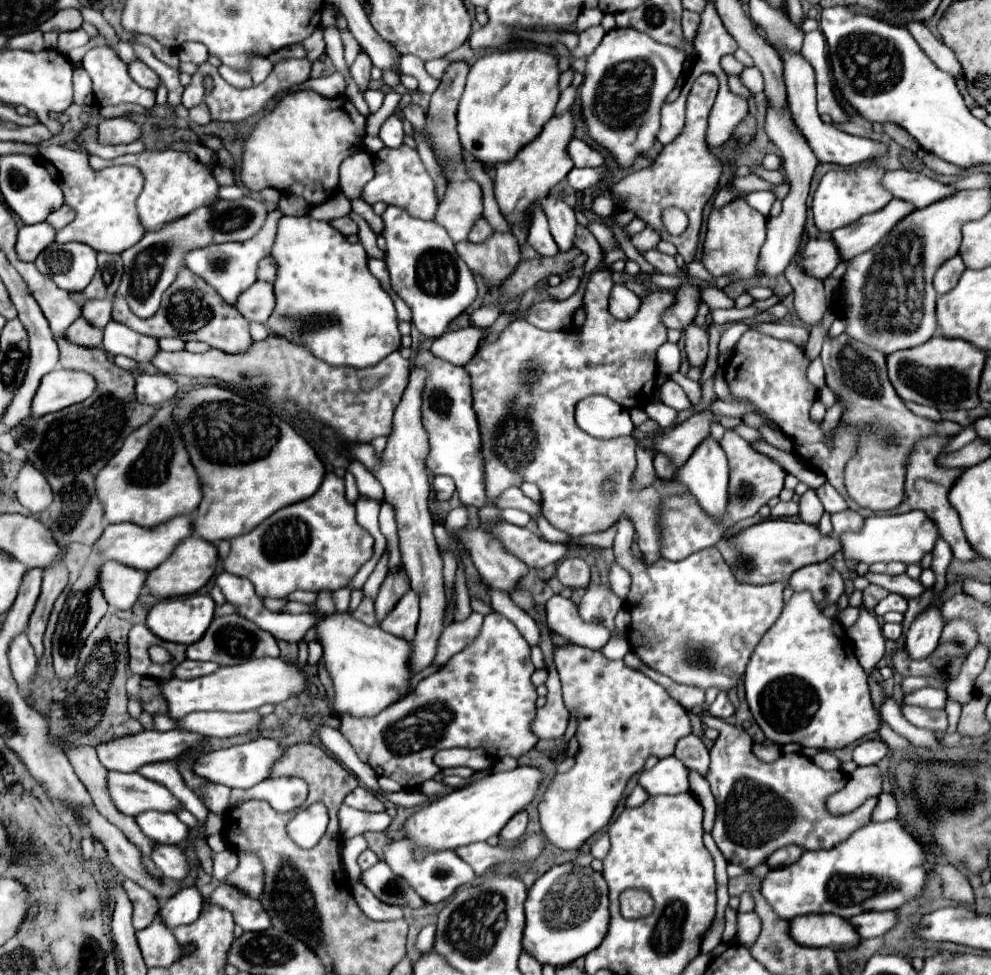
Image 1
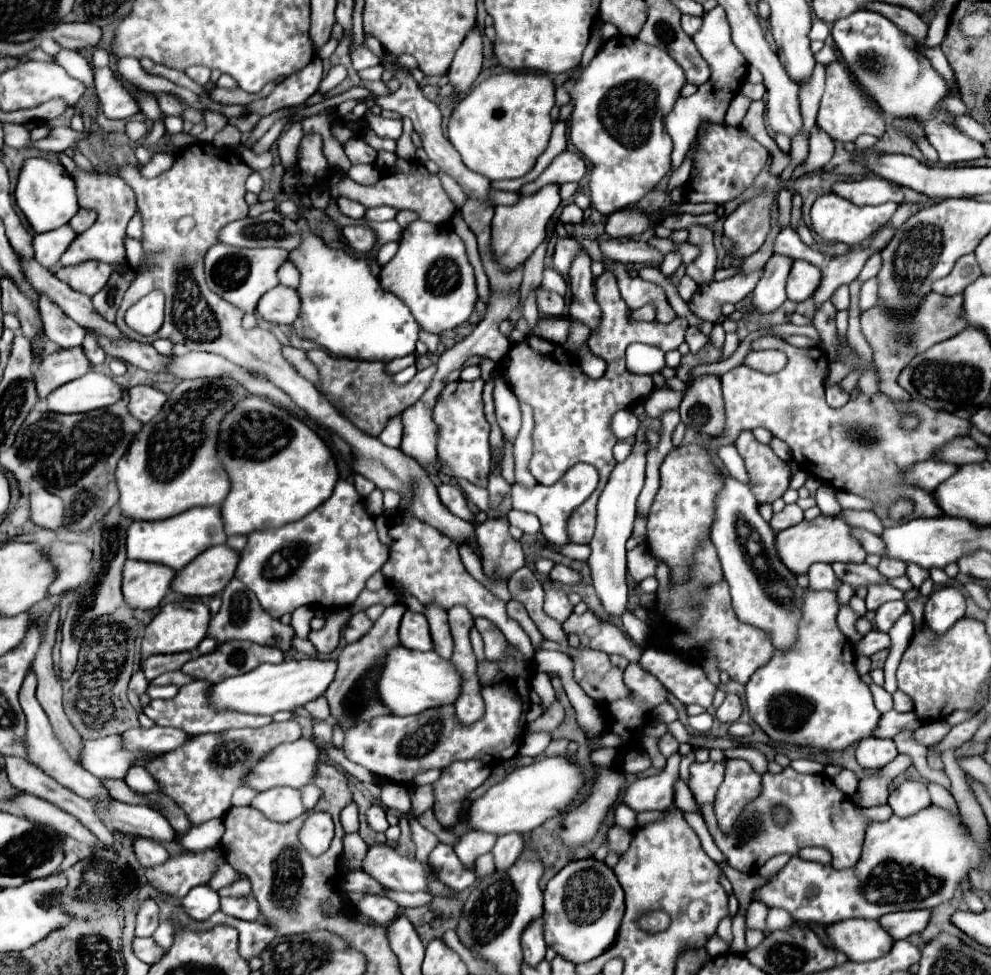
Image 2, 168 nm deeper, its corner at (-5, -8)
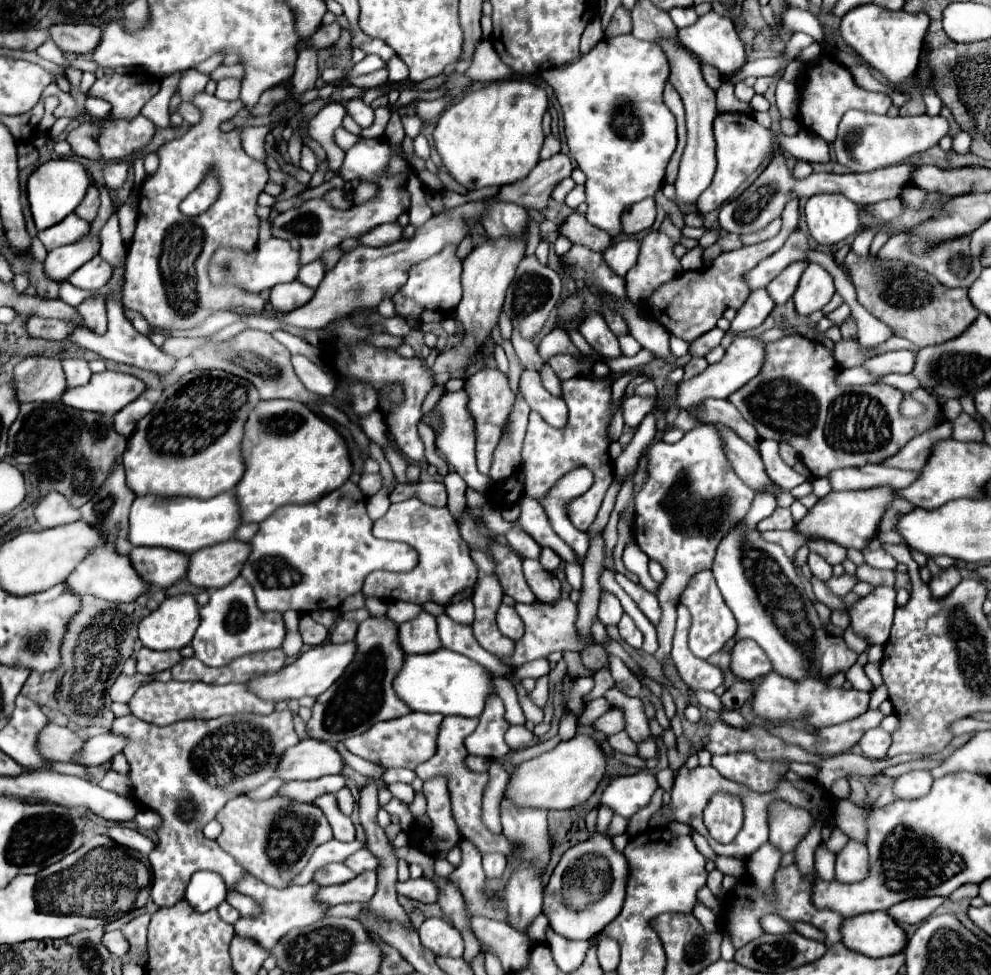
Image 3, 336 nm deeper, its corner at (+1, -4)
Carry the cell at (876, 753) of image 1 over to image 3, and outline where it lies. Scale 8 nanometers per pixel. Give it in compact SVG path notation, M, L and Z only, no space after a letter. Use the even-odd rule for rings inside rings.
M883 728L867 730L863 734L863 738L859 740L859 748L861 748L863 756L865 758L871 758L871 760L885 758L889 746L891 746L891 736Z

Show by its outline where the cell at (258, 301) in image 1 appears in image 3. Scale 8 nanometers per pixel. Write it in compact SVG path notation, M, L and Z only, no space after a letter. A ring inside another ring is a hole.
M293 280L287 284L273 286L271 294L269 294L269 304L273 310L287 314L287 312L303 306L305 302L309 302L313 294L315 294L315 290L301 284L299 280Z

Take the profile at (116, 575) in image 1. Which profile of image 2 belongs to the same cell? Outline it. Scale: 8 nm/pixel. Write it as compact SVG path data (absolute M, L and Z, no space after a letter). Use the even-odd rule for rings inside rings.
M129 560L123 570L123 596L131 608L157 608L171 588L175 570L155 562Z

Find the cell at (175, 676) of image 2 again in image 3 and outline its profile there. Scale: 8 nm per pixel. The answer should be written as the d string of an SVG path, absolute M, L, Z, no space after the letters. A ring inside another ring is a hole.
M135 674L135 676L119 676L117 682L111 686L109 694L111 694L111 700L113 702L123 702L127 704L131 700L131 696L143 686L143 684L149 684L153 682L155 676L145 676L145 674Z

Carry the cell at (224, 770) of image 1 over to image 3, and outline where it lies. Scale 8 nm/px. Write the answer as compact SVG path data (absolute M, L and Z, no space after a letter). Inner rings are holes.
M301 740L287 748L277 764L275 776L289 780L317 780L327 774L339 774L343 770L343 760L339 752L321 740Z

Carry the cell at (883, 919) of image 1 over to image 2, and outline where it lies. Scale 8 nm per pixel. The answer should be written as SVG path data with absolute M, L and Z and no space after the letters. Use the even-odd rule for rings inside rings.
M909 910L909 912L893 912L881 916L881 926L893 936L893 940L907 938L911 934L921 932L931 920L931 910Z

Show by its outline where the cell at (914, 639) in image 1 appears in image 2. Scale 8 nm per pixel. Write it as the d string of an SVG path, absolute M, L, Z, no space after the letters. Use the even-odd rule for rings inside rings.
M943 586L943 590L935 590L925 604L925 624L937 634L947 632L963 616L965 596L955 586Z

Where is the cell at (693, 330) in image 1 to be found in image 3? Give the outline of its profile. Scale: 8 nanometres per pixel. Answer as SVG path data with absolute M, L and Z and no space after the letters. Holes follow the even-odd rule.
M715 422L713 426L717 428L717 432L721 434L721 438L725 442L725 456L731 462L735 474L747 486L751 486L755 492L779 494L781 490L769 480L759 452L755 448L751 448L745 440L741 440L729 426L725 426L721 422Z

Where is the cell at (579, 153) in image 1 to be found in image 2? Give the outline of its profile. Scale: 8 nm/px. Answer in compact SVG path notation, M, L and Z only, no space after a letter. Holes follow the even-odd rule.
M561 152L547 168L545 172L535 180L529 182L521 188L521 194L535 194L537 190L541 190L547 184L563 184L563 182L579 182L585 176L585 162L581 160L581 156L577 156L575 152Z

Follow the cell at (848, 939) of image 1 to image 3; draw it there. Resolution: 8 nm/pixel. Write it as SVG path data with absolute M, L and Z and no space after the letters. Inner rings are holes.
M867 912L843 920L841 936L849 950L863 956L897 954L907 946L905 932L885 912Z

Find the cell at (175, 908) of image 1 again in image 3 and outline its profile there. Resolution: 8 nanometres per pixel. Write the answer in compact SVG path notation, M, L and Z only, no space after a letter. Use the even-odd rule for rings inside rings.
M195 872L187 890L185 900L197 912L207 912L217 908L227 894L227 886L217 878L215 872Z

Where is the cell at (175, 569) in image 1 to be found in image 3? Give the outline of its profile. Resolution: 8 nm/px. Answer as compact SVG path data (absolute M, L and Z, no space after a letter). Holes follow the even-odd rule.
M227 540L213 546L207 546L195 554L191 554L189 568L187 568L187 580L205 590L223 588L235 576L239 576L243 562L249 554L249 544Z

